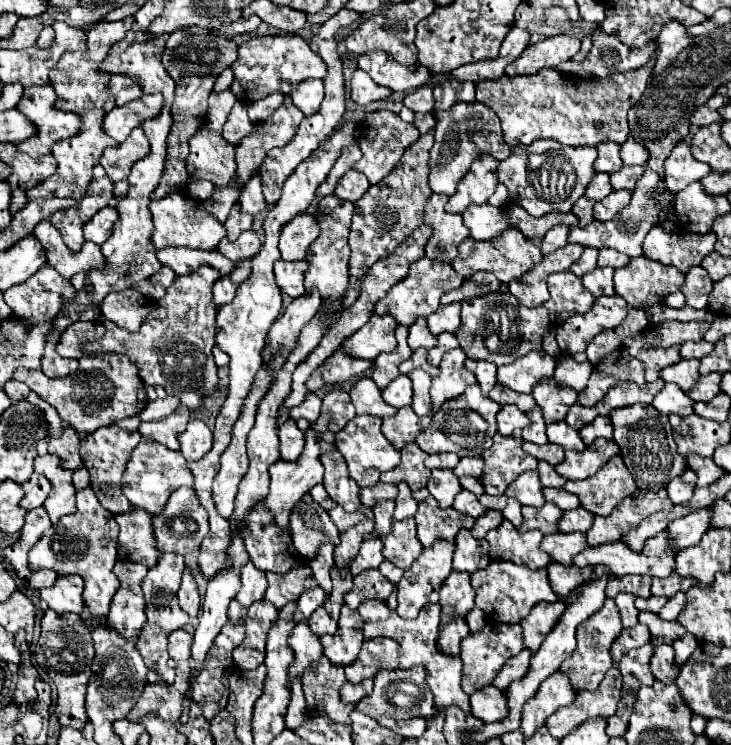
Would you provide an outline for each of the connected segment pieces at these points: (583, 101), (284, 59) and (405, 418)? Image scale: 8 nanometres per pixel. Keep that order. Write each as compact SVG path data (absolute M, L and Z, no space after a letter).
M654 59L648 65L626 71L610 73L608 77L582 79L560 69L540 69L536 75L500 77L494 81L476 83L476 101L484 103L502 121L504 141L514 147L518 143L528 145L536 139L556 139L564 145L598 145L600 141L624 143L628 137L626 113L642 97L652 77Z
M276 35L276 37L256 37L238 45L238 59L232 63L234 81L232 93L246 105L264 99L274 91L288 95L296 85L308 77L324 77L324 61L308 47L308 43L298 35Z
M402 407L394 417L384 417L382 433L400 451L404 443L412 443L424 429L424 419L412 413L412 407Z

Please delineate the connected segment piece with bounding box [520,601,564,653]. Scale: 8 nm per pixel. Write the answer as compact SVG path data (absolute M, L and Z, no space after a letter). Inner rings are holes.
M564 601L540 603L532 607L532 613L524 621L520 621L524 629L524 643L528 649L532 649L532 653L540 649L544 637L552 631L554 623L562 613L564 613Z

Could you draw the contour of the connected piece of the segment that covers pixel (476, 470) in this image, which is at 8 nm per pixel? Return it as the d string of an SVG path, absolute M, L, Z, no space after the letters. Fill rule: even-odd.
M462 457L456 465L456 475L458 477L464 477L464 475L472 475L476 479L482 477L482 467L484 467L484 461L482 457Z

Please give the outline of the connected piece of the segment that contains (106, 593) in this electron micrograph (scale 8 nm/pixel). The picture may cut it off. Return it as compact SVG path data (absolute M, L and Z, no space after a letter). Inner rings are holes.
M90 487L76 493L76 509L78 521L58 521L56 525L52 525L30 549L28 563L32 571L52 569L58 575L80 575L84 579L84 603L92 619L104 619L108 615L110 601L118 589L116 575L112 573L112 567L118 561L116 551L118 527L114 515L100 505ZM66 535L70 535L72 539L70 549L66 549Z

